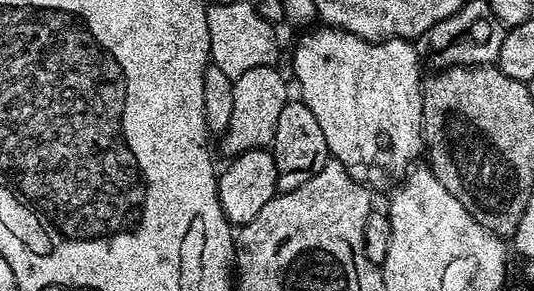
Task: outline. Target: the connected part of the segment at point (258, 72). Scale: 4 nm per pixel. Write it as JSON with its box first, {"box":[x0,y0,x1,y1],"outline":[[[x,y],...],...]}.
{"box":[221,66,289,156],"outline":[[[274,66],[250,68],[233,82],[233,117],[229,128],[221,135],[223,150],[227,156],[238,156],[247,150],[261,150],[270,147],[277,132],[277,120],[281,108],[289,101],[287,82]]]}

